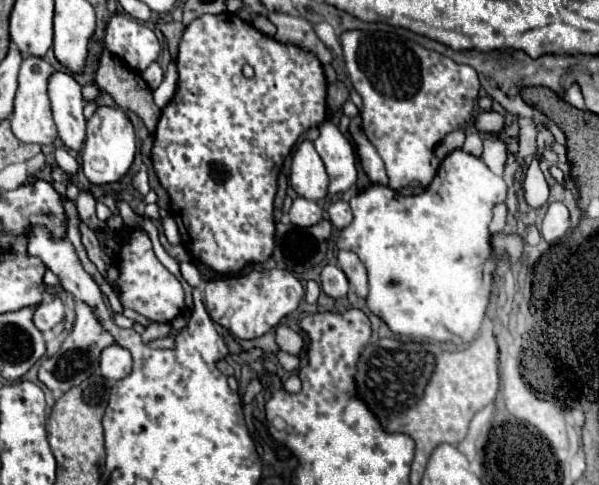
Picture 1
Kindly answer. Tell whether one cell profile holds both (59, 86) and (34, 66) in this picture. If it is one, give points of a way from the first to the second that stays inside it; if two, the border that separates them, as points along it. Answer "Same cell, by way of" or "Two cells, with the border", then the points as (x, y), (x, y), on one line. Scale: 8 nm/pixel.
Two cells, with the border (57, 72), (54, 73), (51, 76), (51, 80), (49, 80), (48, 93), (51, 101), (51, 110), (53, 113), (53, 118), (57, 127), (58, 138)

